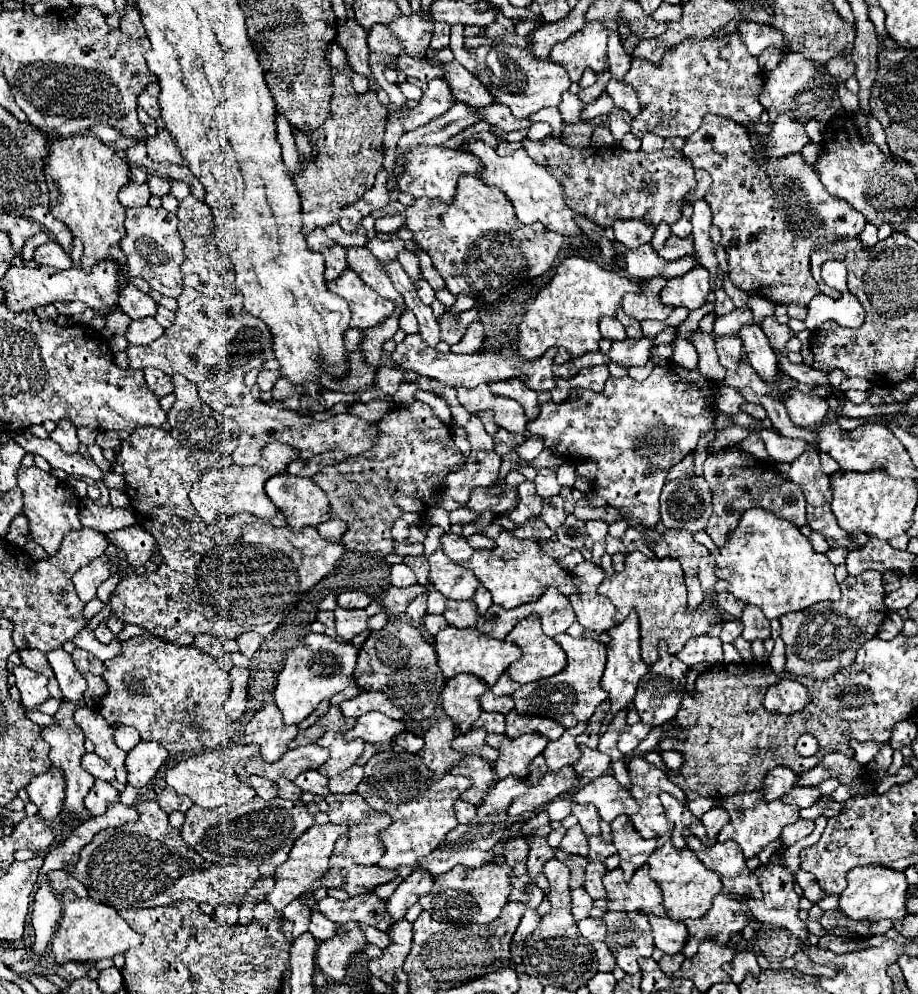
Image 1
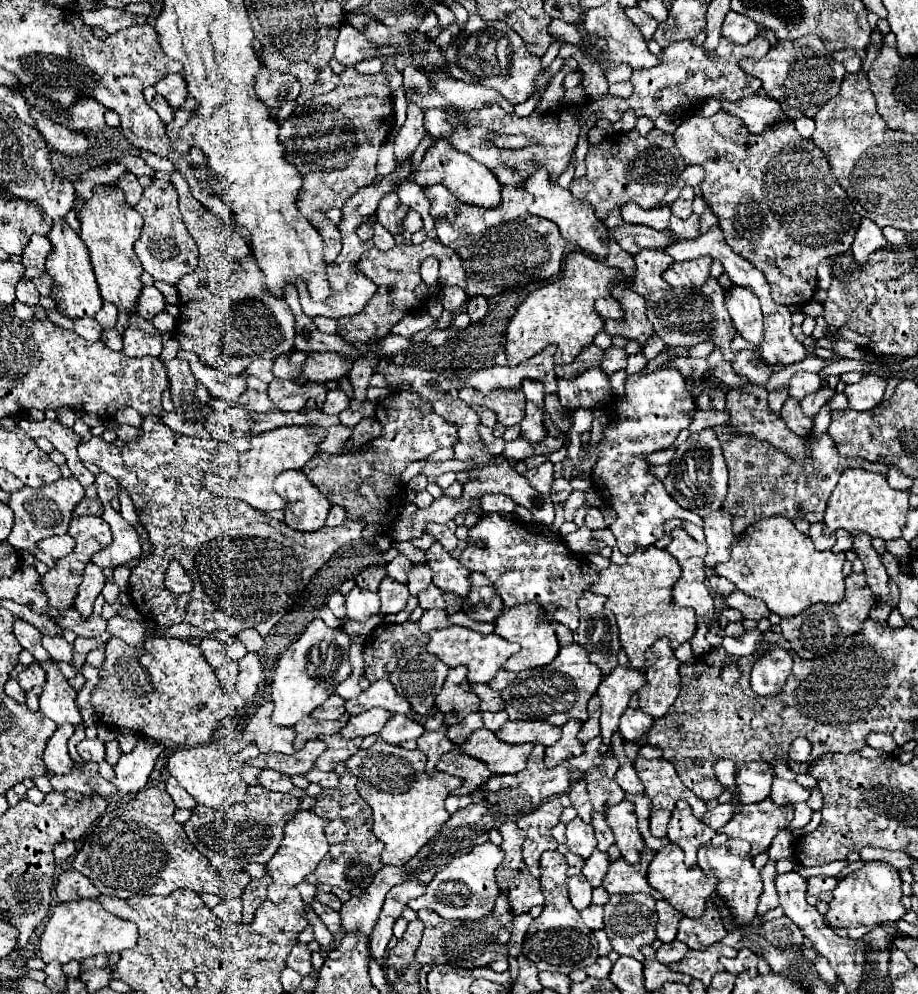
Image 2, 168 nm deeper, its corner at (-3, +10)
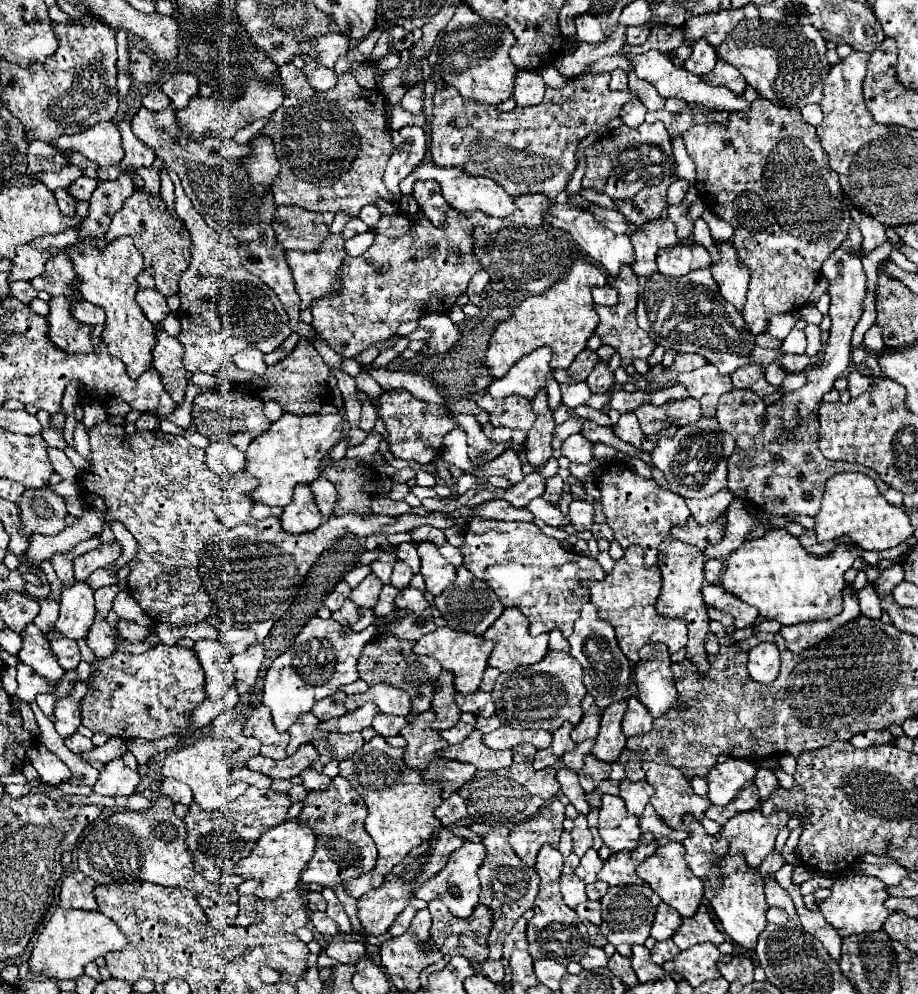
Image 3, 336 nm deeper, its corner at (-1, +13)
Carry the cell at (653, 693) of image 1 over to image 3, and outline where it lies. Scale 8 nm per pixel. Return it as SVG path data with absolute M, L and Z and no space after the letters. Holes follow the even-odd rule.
M657 642L641 648L639 656L641 660L635 664L639 688L637 698L653 714L653 718L659 718L677 702L669 650L665 644Z

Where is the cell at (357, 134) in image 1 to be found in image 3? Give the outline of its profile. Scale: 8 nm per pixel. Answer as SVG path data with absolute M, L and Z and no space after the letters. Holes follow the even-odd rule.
M283 64L279 74L285 86L285 100L261 130L273 140L281 162L281 172L271 186L275 204L359 216L359 210L377 198L389 202L383 170L395 148L391 146L387 122L387 98L377 90L361 88L351 72L339 74L337 86L323 94L319 92L317 98L313 98L305 76L293 64Z

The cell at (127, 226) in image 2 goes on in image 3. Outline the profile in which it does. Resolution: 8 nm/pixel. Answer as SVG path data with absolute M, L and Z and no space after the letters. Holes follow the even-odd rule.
M119 236L113 242L105 242L105 248L99 248L95 238L83 238L63 252L67 252L73 260L75 272L81 280L79 292L83 300L101 306L107 314L103 340L107 342L109 352L127 366L127 374L131 378L137 378L139 372L145 372L151 366L151 350L155 346L153 324L149 324L135 300L139 290L135 278L143 272L143 256L137 252L129 236Z

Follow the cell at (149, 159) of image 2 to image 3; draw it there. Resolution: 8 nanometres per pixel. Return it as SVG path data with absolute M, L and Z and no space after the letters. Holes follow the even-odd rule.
M119 122L117 124L119 134L121 134L121 146L125 152L125 158L121 160L121 164L127 168L131 166L151 166L155 162L155 152L145 146L133 132L131 132L131 124L129 122Z

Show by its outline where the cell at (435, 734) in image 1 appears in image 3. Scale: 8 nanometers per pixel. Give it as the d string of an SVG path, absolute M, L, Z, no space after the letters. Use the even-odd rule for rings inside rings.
M431 710L423 712L411 720L405 732L401 732L401 736L407 740L407 752L403 760L405 764L409 764L409 768L425 770L431 764L431 760L437 756L437 752L449 746L439 736L439 732L431 728L433 720L435 720L435 714Z

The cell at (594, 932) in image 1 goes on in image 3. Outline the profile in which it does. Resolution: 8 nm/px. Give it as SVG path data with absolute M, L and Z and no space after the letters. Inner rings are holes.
M585 900L583 904L579 904L577 908L575 908L575 912L583 918L583 920L589 920L589 922L593 922L593 924L601 924L601 906L599 906L599 902L593 902L593 900Z

